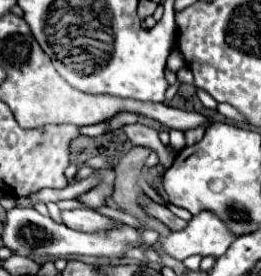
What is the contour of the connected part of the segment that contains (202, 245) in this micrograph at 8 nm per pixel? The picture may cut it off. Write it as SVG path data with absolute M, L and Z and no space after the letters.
M203 211L195 215L185 229L171 231L167 237L161 237L153 245L145 245L143 249L153 249L167 253L173 259L187 259L191 255L201 257L221 257L229 245L235 241L235 235L231 235L225 225L213 217L213 213Z

